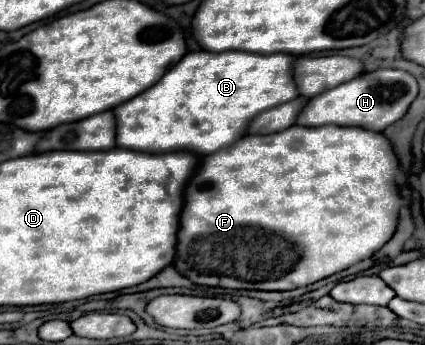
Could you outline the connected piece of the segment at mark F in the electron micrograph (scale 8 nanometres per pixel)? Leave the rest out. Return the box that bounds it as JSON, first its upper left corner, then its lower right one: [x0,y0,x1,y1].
[174,127,402,291]

